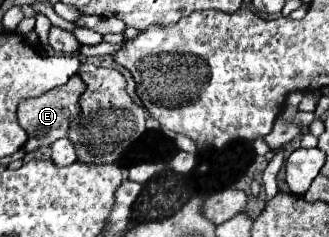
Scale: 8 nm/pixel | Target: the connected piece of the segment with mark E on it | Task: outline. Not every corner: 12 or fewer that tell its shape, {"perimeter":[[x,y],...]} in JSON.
{"perimeter":[[66,84],[18,106],[26,152],[68,134],[86,84]]}

